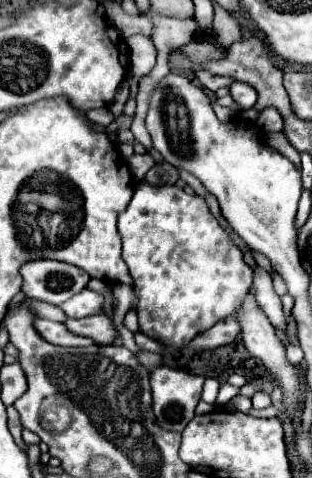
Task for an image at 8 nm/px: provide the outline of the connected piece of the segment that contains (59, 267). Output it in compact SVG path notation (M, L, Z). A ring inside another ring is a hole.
M30 260L24 262L20 268L20 274L24 278L22 292L32 298L48 304L62 304L80 290L86 288L90 276L72 264L60 262L60 260Z

